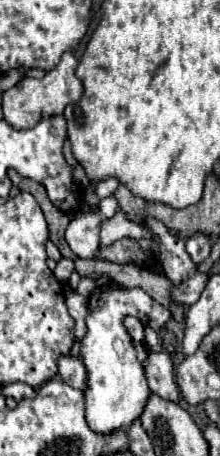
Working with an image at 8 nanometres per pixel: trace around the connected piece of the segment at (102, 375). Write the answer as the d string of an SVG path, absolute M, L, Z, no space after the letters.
M98 288L98 298L96 298L96 290L92 292L88 300L88 314L86 314L88 334L80 344L82 344L82 360L88 370L86 422L90 424L90 430L98 434L118 432L118 428L128 430L130 424L140 418L146 400L150 396L144 368L138 362L132 346L132 338L124 328L126 314L138 316L140 320L148 320L154 330L158 330L170 318L170 310L168 308L162 310L162 306L156 304L142 288L134 288L134 290Z

